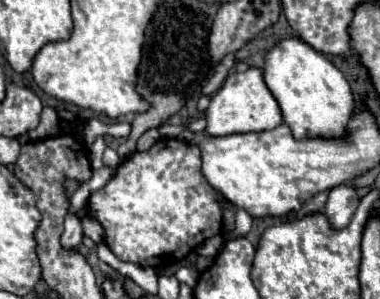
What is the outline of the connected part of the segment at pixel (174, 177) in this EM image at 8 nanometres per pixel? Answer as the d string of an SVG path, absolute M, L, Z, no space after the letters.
M158 139L152 149L134 153L118 169L116 175L88 199L88 215L98 219L106 231L106 245L120 261L146 267L166 267L194 251L202 239L214 237L222 229L222 211L218 205L218 193L206 183L200 173L200 149L198 145L180 139Z

